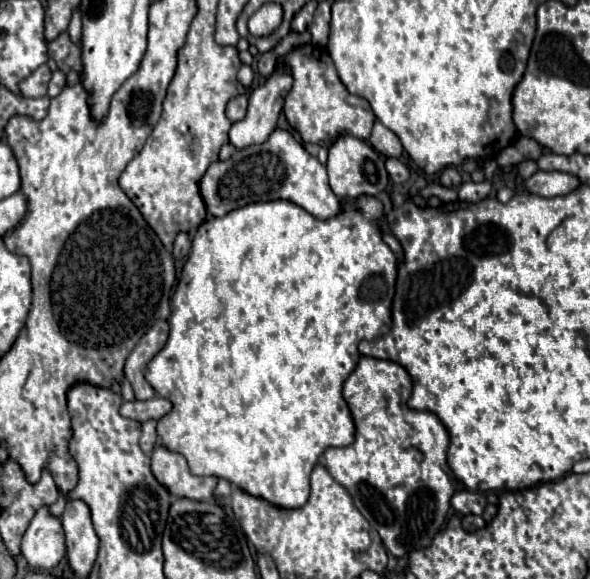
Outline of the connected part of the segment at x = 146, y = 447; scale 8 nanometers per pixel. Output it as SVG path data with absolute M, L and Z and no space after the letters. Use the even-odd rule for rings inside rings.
M146 420L142 424L142 436L140 436L140 448L146 452L146 454L152 454L152 448L158 440L158 434L156 434L156 422L154 420Z

